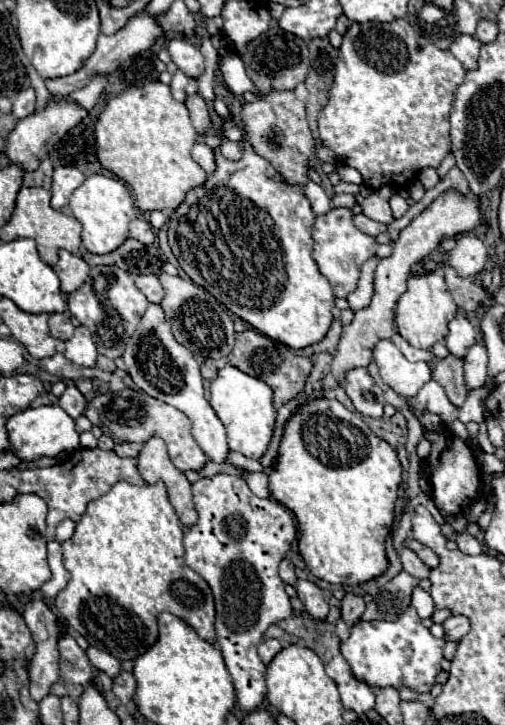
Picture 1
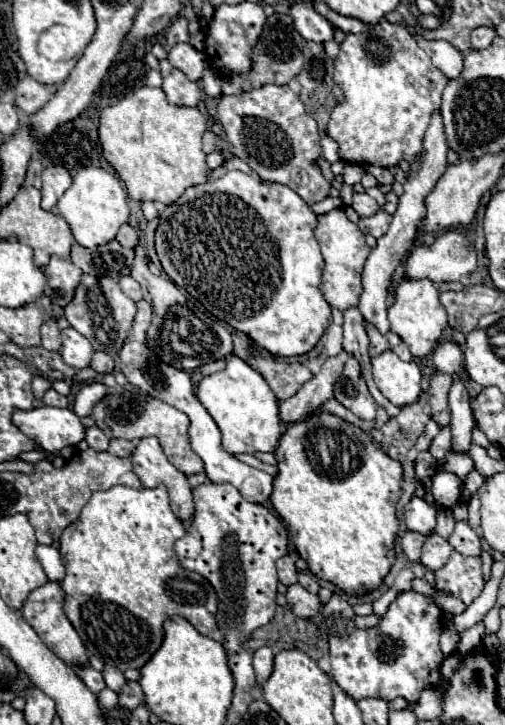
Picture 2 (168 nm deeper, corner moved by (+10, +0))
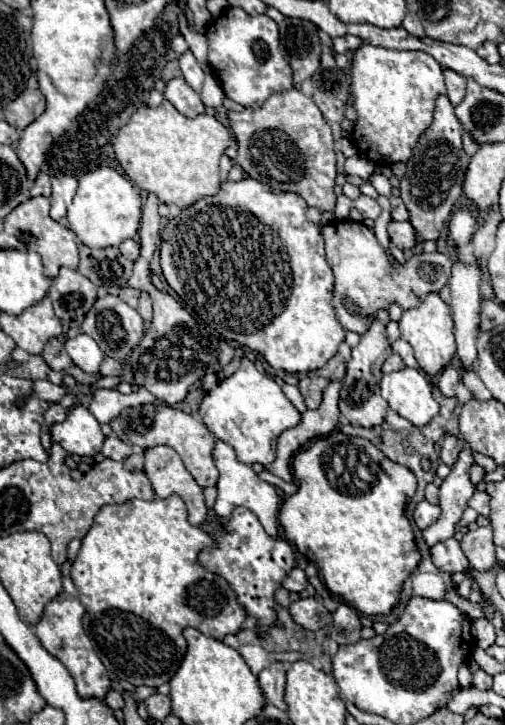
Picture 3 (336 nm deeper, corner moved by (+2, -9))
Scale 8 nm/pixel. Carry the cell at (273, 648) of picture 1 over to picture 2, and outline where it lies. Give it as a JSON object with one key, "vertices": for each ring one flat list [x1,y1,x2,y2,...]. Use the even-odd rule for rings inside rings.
{"vertices":[[260,647,254,653,254,661,252,661,254,673,256,673,256,685,258,689,262,689,262,683,272,675,274,669,274,653,270,647]]}

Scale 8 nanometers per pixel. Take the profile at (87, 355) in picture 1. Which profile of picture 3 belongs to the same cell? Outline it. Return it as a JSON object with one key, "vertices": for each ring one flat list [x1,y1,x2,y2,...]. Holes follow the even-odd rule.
{"vertices":[[78,334,76,338,66,340,66,350,68,350,72,362,80,370,84,370,86,374,94,374,94,376,98,374,98,368,100,368,100,362,102,362,104,354,90,336]]}

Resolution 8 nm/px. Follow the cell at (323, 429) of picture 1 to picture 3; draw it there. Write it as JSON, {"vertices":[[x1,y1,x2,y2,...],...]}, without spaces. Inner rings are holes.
{"vertices":[[340,430,312,440,308,448,294,456,292,470,298,490,282,504,278,516,280,524,284,526,286,540,296,544,298,552,318,568,328,590,342,596,358,612,390,614,400,600,402,582,420,562,412,526,406,518,406,502,416,492,414,472,388,460,370,440,352,438]]}

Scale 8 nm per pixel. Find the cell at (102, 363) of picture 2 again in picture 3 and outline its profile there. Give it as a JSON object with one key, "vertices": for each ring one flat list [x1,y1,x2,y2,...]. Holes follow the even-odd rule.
{"vertices":[[106,356,102,360,102,366,100,366,100,374,102,376,120,376,122,374,122,364,110,356]]}

